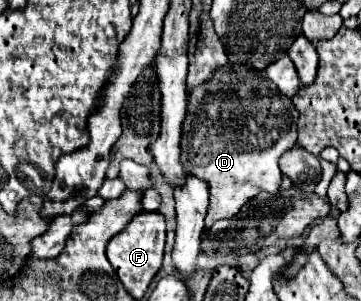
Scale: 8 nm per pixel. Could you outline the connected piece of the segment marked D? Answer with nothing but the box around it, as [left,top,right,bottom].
[180,64,298,224]

